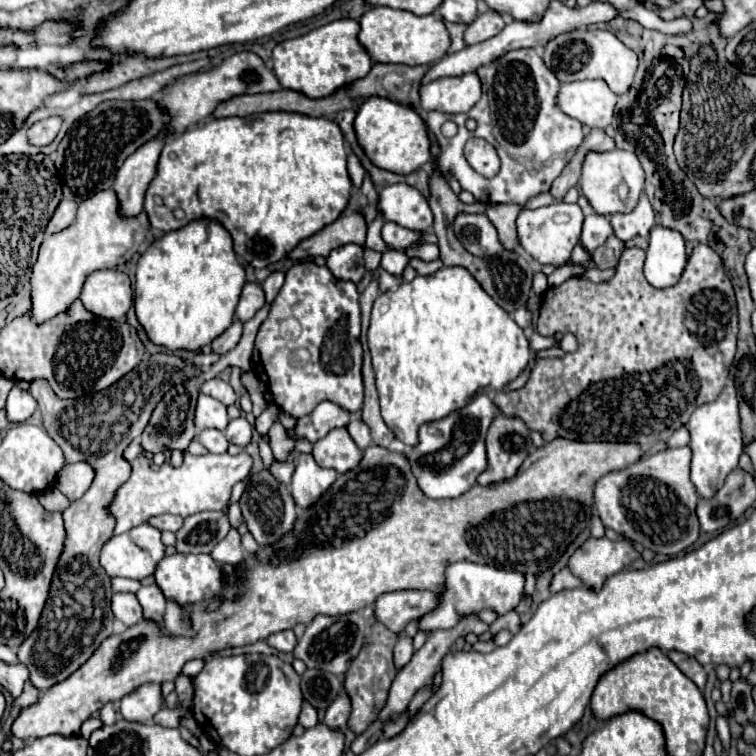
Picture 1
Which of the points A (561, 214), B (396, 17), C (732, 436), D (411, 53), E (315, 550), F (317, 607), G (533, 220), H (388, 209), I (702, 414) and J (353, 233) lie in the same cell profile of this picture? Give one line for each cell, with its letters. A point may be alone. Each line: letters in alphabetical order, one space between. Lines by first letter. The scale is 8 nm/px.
A G
B D
C I
E F
H
J

